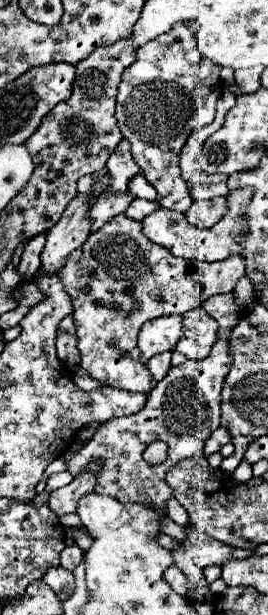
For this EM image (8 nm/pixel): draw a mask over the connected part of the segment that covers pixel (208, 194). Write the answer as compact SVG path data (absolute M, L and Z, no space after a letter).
M212 184L212 186L192 186L190 196L192 198L214 198L214 196L226 196L228 186L226 184Z

